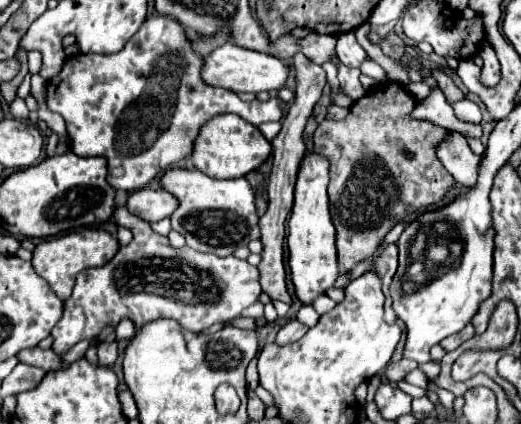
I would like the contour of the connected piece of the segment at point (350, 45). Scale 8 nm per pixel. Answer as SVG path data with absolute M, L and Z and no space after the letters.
M346 32L338 36L338 44L336 44L336 54L340 58L340 62L344 66L350 68L358 68L364 60L366 60L366 52L364 48L358 44L354 32Z

